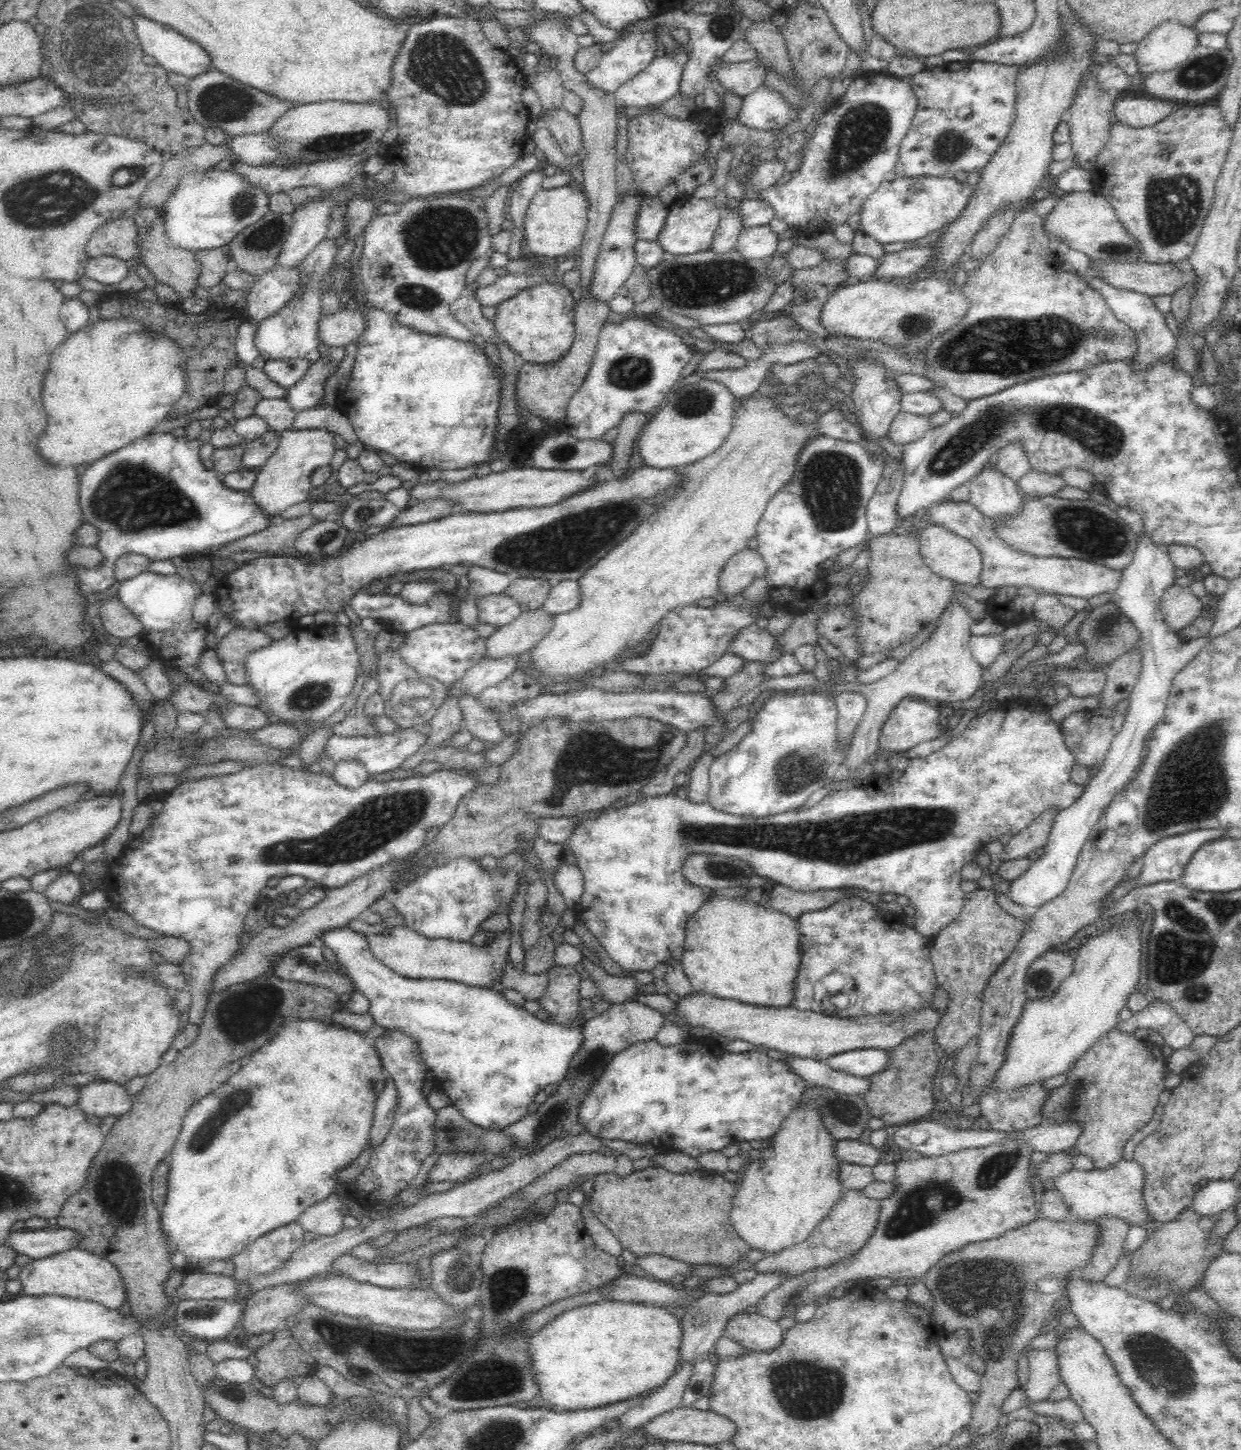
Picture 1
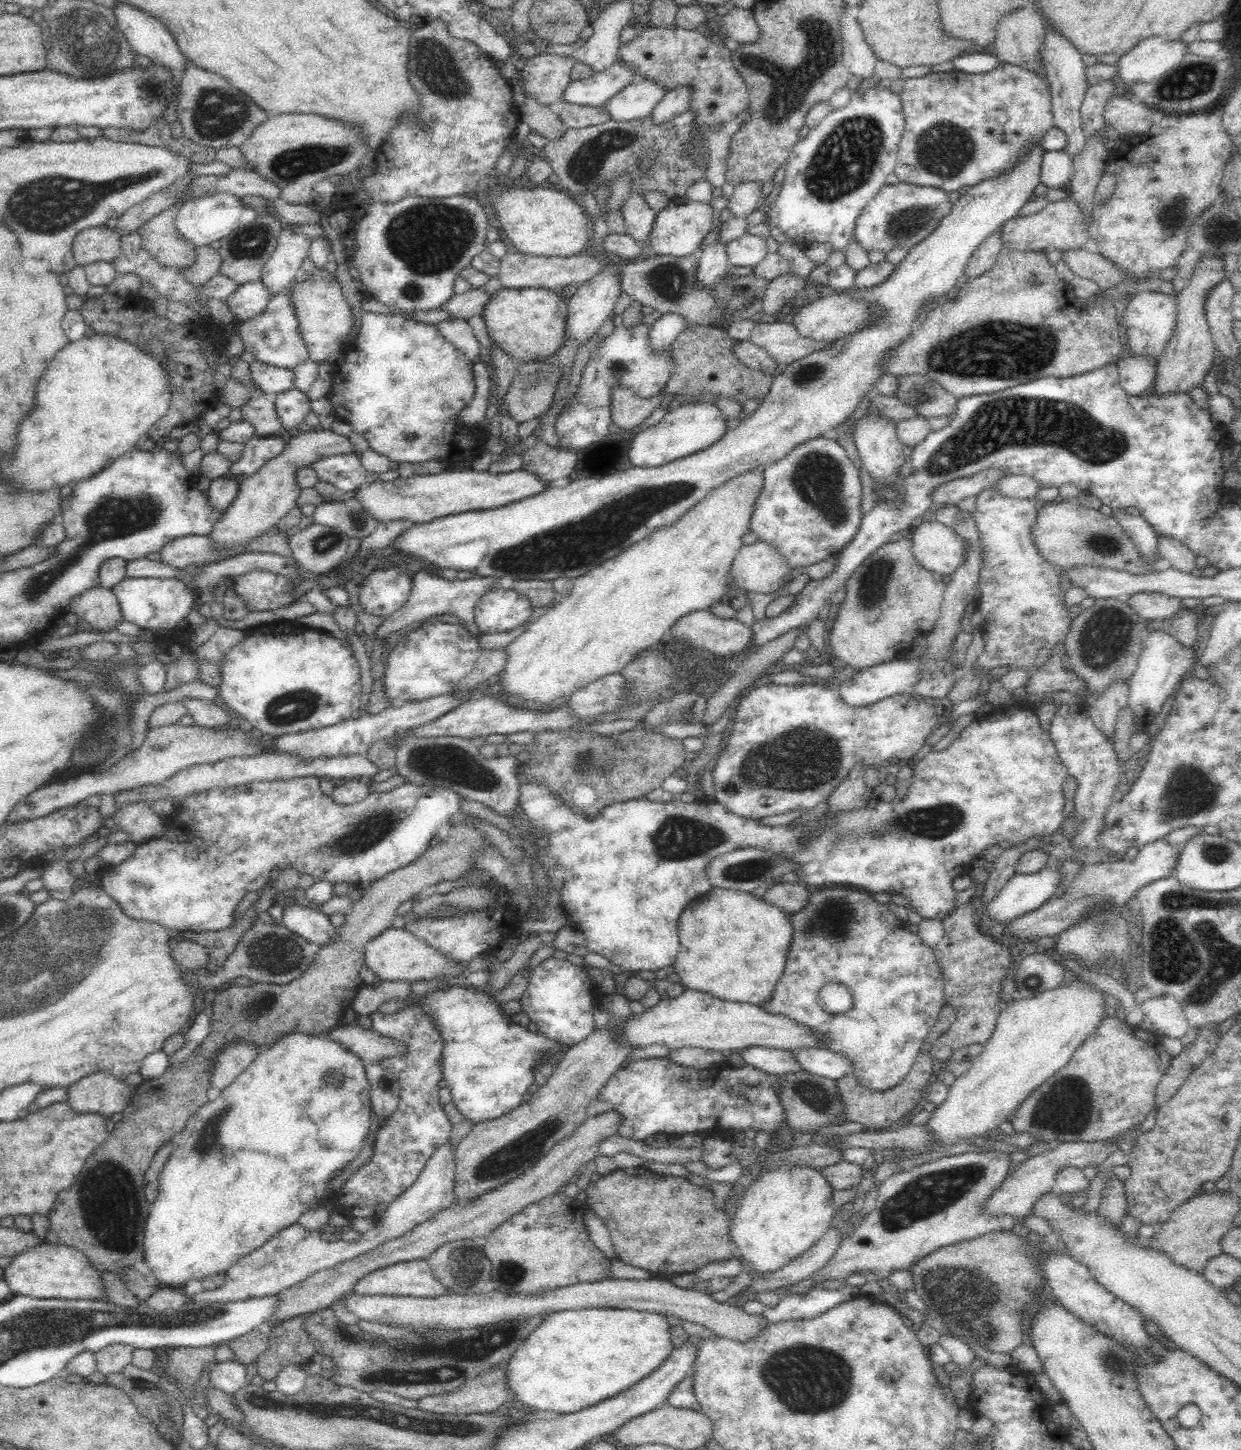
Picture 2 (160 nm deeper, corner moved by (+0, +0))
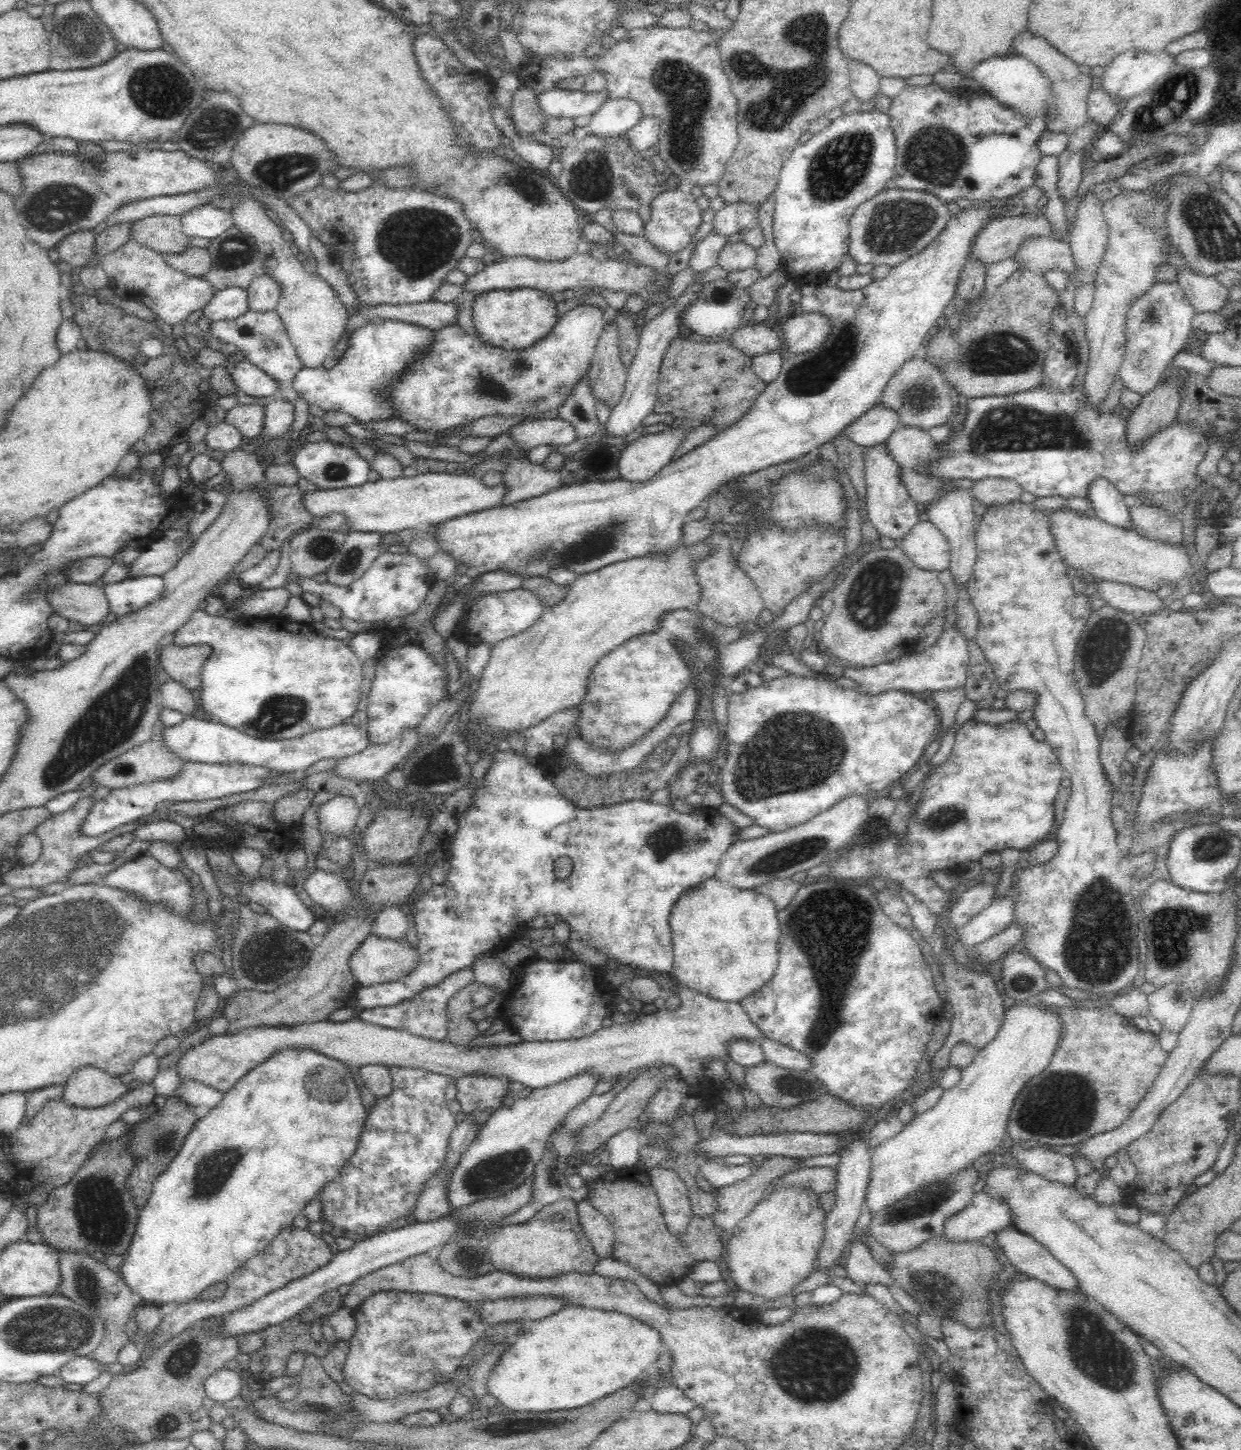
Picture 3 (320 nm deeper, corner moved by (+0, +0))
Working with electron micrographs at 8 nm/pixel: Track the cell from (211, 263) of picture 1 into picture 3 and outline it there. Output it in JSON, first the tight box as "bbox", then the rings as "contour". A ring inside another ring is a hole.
{"bbox":[163,245,211,277],"contour":[[[188,245],[180,254],[166,253],[163,259],[174,270],[190,276],[201,277],[211,267],[211,256],[208,249]]]}

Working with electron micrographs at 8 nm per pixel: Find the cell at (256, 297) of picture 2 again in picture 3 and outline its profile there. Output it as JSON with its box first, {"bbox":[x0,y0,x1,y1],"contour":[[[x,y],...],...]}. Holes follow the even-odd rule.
{"bbox":[203,287,249,322],"contour":[[[226,287],[217,290],[203,308],[203,316],[212,322],[232,320],[249,311],[246,288]]]}

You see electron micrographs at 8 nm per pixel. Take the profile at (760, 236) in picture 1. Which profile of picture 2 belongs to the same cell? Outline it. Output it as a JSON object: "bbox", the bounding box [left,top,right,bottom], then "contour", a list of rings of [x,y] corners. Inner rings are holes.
{"bbox":[726,233,767,266],"contour":[[[744,233],[726,244],[730,266],[754,266],[767,254],[766,239],[762,236]]]}

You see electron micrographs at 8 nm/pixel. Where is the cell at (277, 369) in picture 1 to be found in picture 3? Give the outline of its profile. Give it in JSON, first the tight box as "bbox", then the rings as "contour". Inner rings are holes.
{"bbox":[231,359,282,398],"contour":[[[245,359],[236,361],[231,374],[236,389],[248,396],[270,398],[275,392],[282,391],[282,385],[276,379]]]}

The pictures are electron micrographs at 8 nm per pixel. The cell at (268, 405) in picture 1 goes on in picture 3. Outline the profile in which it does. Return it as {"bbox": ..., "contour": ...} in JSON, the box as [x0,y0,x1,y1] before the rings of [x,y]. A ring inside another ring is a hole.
{"bbox":[223,404,266,438],"contour":[[[258,404],[237,405],[226,412],[226,418],[223,422],[236,427],[242,436],[254,438],[254,436],[258,437],[264,430],[264,418],[266,418],[264,406]]]}

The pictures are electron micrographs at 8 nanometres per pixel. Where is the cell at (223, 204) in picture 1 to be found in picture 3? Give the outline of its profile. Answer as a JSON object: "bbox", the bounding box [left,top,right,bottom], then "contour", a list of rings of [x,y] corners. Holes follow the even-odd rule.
{"bbox":[181,203,233,239],"contour":[[[206,203],[182,214],[181,225],[188,237],[213,239],[233,226],[233,218],[226,210]]]}

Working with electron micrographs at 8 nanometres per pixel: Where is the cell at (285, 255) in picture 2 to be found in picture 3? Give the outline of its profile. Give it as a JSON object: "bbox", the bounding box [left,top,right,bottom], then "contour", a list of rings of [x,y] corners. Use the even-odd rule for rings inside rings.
{"bbox":[247,275,280,312],"contour":[[[270,275],[254,277],[247,288],[248,308],[252,312],[275,310],[280,298],[280,285]]]}

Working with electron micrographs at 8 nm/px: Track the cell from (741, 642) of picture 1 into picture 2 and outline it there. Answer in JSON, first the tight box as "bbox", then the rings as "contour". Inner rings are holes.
{"bbox":[672,609,753,658],"contour":[[[709,609],[695,610],[690,614],[685,614],[679,618],[672,626],[672,634],[675,639],[687,640],[689,644],[701,650],[708,650],[714,652],[718,656],[725,656],[727,658],[744,658],[753,649],[753,635],[752,627],[745,626],[735,618],[724,619],[714,615]]]}

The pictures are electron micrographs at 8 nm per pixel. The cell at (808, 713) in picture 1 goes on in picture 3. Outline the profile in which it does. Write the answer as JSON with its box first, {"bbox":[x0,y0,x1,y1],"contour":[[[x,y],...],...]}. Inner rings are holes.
{"bbox":[718,671,940,833],"contour":[[[821,671],[819,677],[803,677],[789,673],[788,676],[764,681],[759,686],[748,687],[741,693],[728,692],[727,697],[728,722],[726,722],[725,733],[727,758],[724,766],[718,772],[718,782],[721,781],[721,794],[723,794],[724,802],[750,817],[754,821],[754,825],[768,828],[772,833],[789,830],[791,827],[809,822],[810,818],[828,810],[830,806],[834,806],[834,803],[846,798],[848,794],[861,794],[861,796],[873,799],[887,793],[892,785],[902,781],[917,767],[922,760],[924,748],[938,734],[940,728],[940,721],[932,706],[928,705],[925,700],[916,698],[914,694],[899,690],[885,690],[870,697],[862,691],[836,685],[835,678]]]}

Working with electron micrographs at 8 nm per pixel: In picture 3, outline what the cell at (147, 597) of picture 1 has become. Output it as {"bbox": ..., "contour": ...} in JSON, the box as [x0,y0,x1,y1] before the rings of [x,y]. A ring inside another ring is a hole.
{"bbox":[103,576,165,618],"contour":[[[140,576],[124,579],[103,586],[109,610],[116,617],[122,618],[130,611],[137,611],[164,594],[165,586],[162,576]]]}

